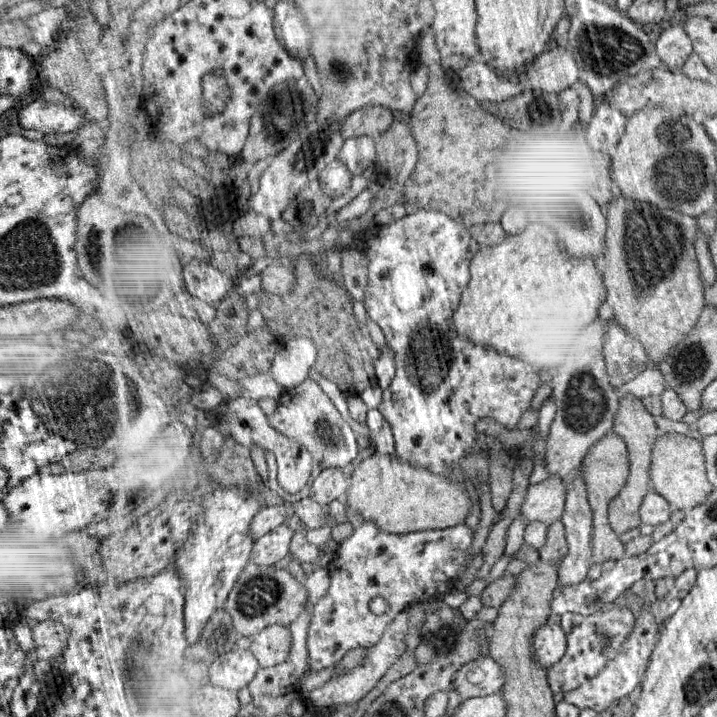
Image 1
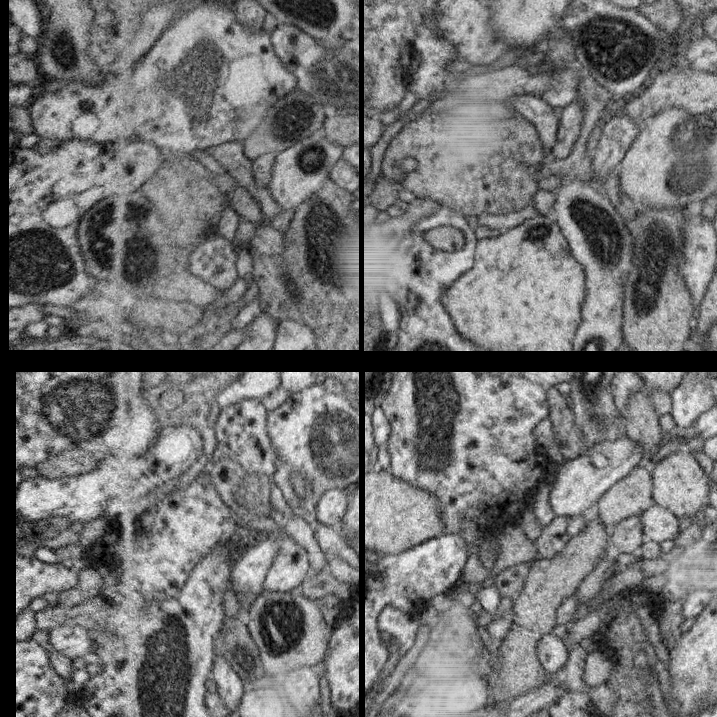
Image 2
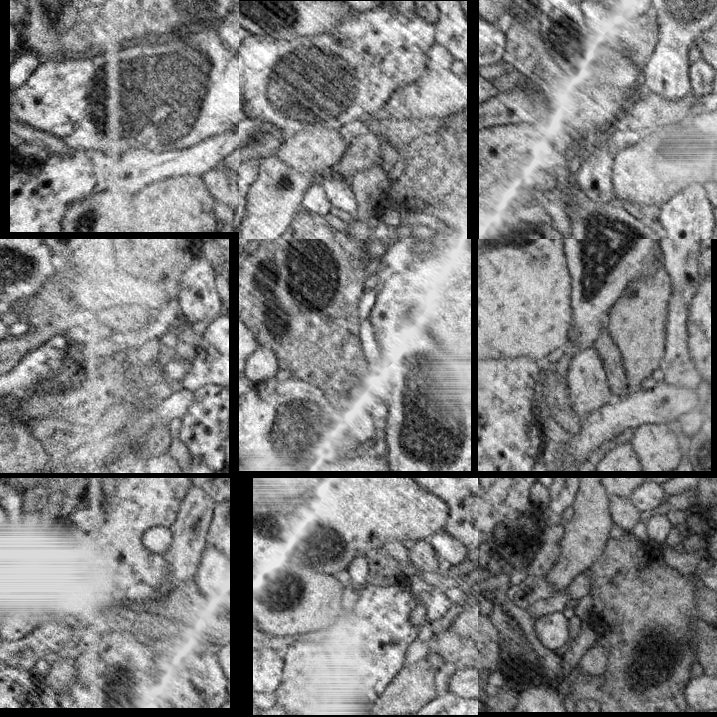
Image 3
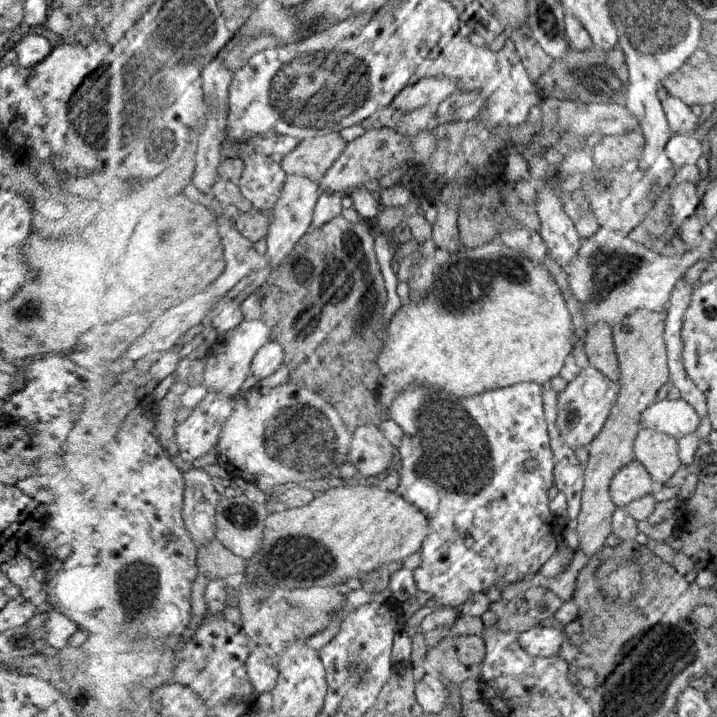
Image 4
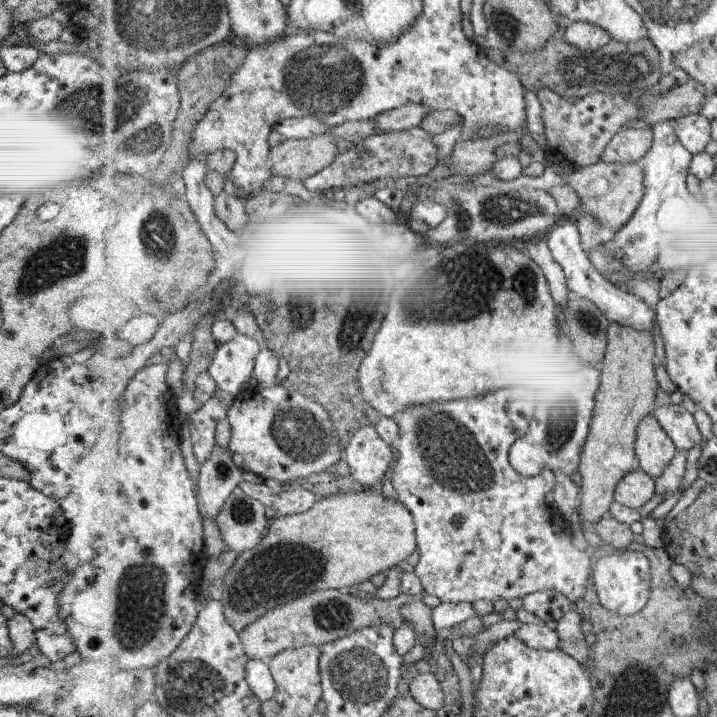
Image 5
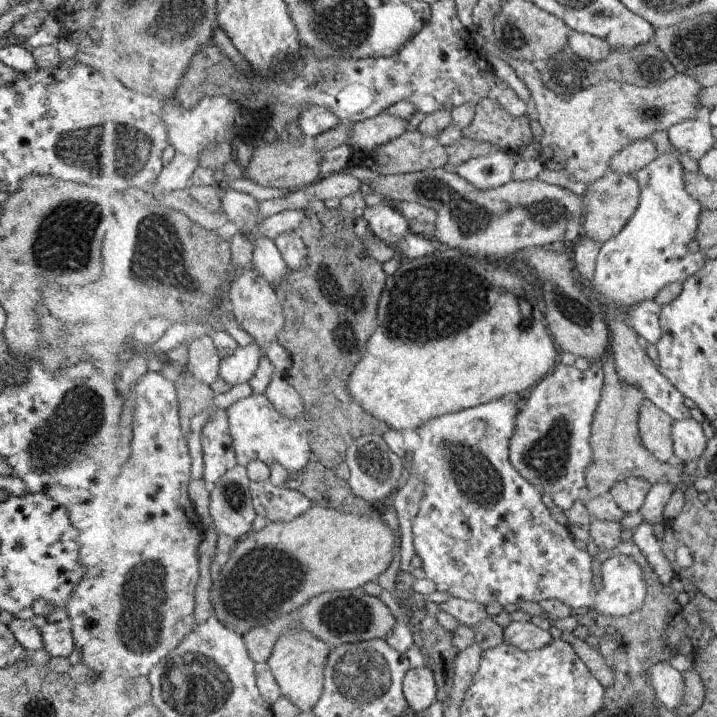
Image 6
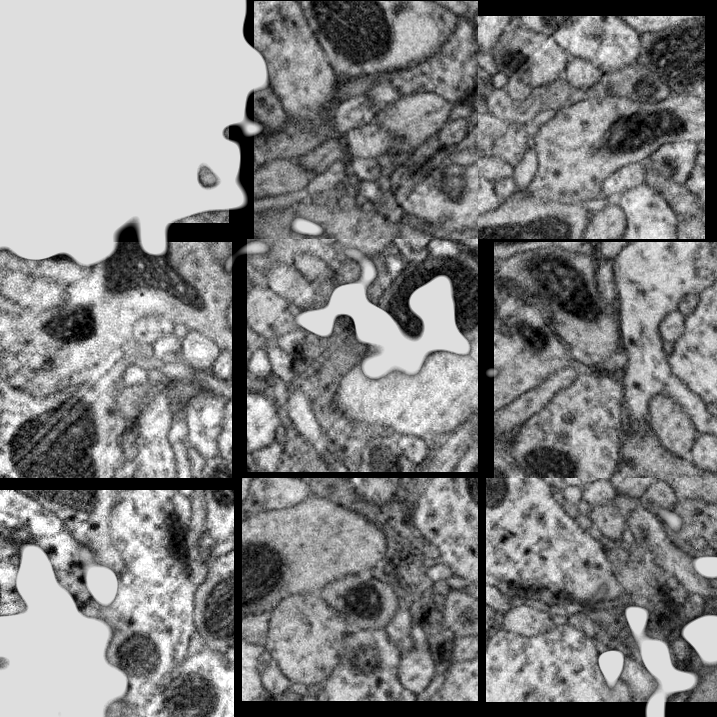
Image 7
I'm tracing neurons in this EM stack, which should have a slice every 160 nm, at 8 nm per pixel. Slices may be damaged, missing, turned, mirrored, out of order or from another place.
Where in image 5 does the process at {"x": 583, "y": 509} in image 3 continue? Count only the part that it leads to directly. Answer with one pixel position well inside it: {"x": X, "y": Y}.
{"x": 629, "y": 391}

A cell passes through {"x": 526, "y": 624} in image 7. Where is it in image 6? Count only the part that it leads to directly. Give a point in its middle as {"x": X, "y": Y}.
{"x": 526, "y": 636}

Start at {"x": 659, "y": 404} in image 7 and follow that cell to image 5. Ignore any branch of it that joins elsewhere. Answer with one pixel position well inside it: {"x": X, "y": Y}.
{"x": 656, "y": 450}

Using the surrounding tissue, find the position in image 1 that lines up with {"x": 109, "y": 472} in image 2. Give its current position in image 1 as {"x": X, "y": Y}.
{"x": 109, "y": 464}

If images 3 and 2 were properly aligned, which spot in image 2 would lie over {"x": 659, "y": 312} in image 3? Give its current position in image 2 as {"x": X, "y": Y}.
{"x": 667, "y": 329}

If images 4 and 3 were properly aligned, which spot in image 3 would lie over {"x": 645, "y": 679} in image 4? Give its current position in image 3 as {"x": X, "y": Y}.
{"x": 651, "y": 669}

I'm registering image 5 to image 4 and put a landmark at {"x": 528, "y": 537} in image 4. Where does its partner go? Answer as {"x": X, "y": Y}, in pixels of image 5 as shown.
{"x": 523, "y": 536}

